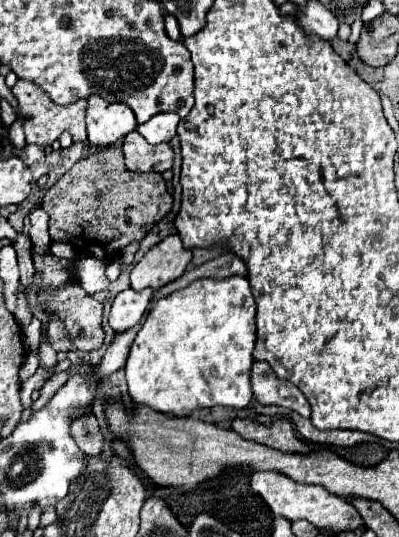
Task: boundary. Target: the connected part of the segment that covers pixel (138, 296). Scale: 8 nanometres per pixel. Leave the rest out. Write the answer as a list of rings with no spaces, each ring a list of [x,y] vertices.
[[[126,289],[126,291],[120,291],[114,297],[114,303],[112,303],[110,327],[116,333],[120,333],[120,331],[126,331],[132,325],[136,325],[140,321],[140,317],[144,315],[152,295],[154,295],[152,289],[142,289],[142,291]]]

